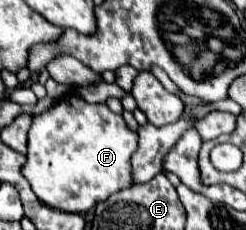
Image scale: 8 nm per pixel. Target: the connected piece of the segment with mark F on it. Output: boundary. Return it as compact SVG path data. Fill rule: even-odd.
M61 98L55 106L47 112L33 116L33 124L27 134L27 162L21 168L21 174L29 180L37 198L57 210L63 212L87 212L95 208L101 200L107 200L113 192L133 186L133 172L131 172L131 156L137 152L137 132L129 130L123 116L113 114L107 104L89 104L79 102L75 108L71 98Z

